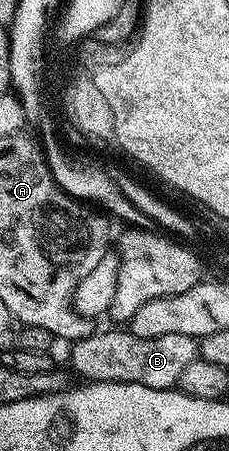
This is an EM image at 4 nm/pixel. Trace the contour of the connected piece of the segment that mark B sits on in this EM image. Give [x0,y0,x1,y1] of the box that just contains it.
[69,329,199,391]

